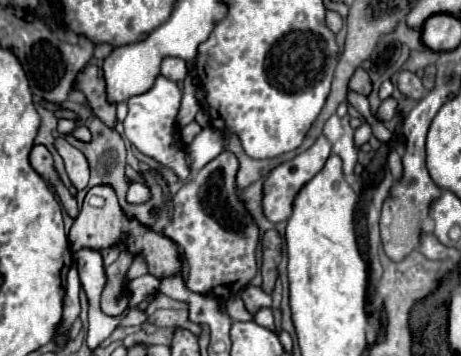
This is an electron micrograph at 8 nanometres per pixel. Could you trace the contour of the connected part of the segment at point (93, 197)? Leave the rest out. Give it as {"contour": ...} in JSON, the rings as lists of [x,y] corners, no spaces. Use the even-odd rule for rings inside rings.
{"contour":[[[94,186],[88,190],[84,204],[80,208],[78,218],[74,220],[72,228],[70,228],[70,248],[76,252],[80,248],[94,248],[94,250],[104,250],[104,248],[112,248],[116,244],[126,244],[128,252],[134,256],[140,256],[146,260],[148,264],[148,272],[156,278],[162,276],[180,276],[182,274],[182,254],[178,244],[170,244],[170,240],[166,240],[164,234],[152,230],[150,226],[140,224],[134,218],[128,218],[124,214],[124,210],[120,208],[116,194],[110,186]]]}

